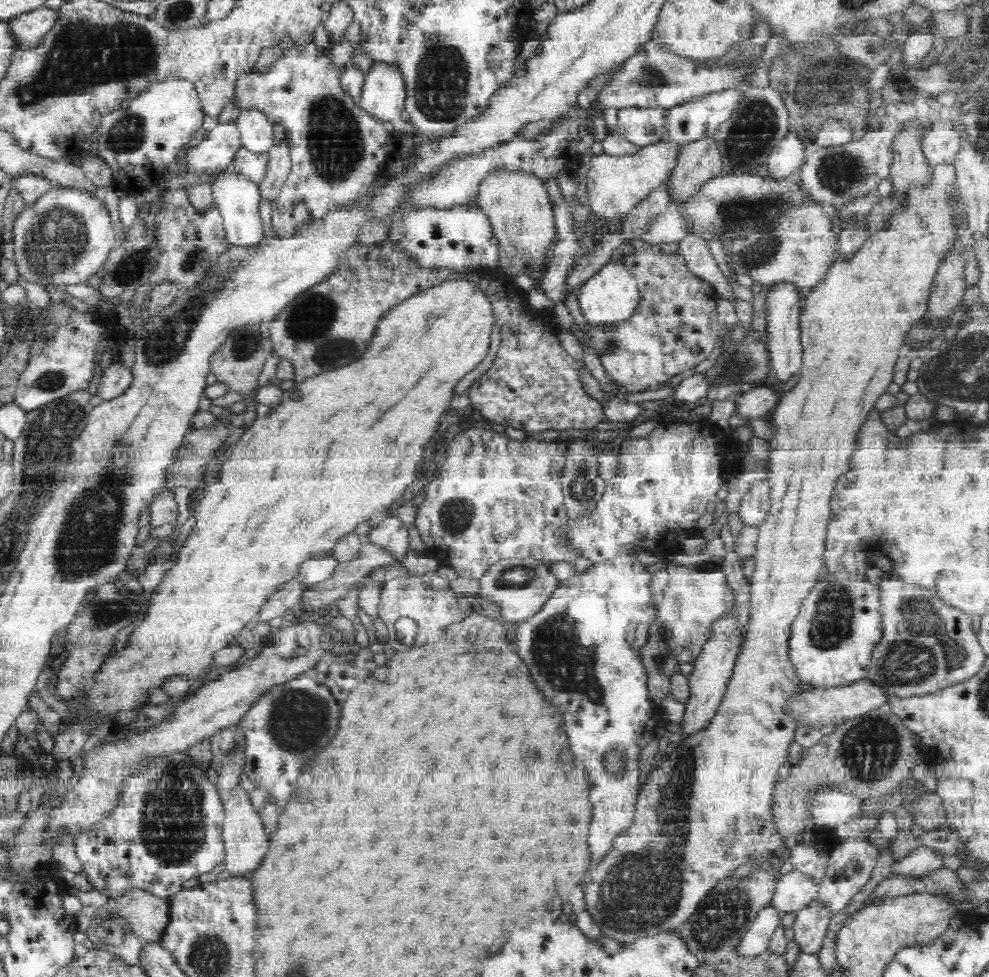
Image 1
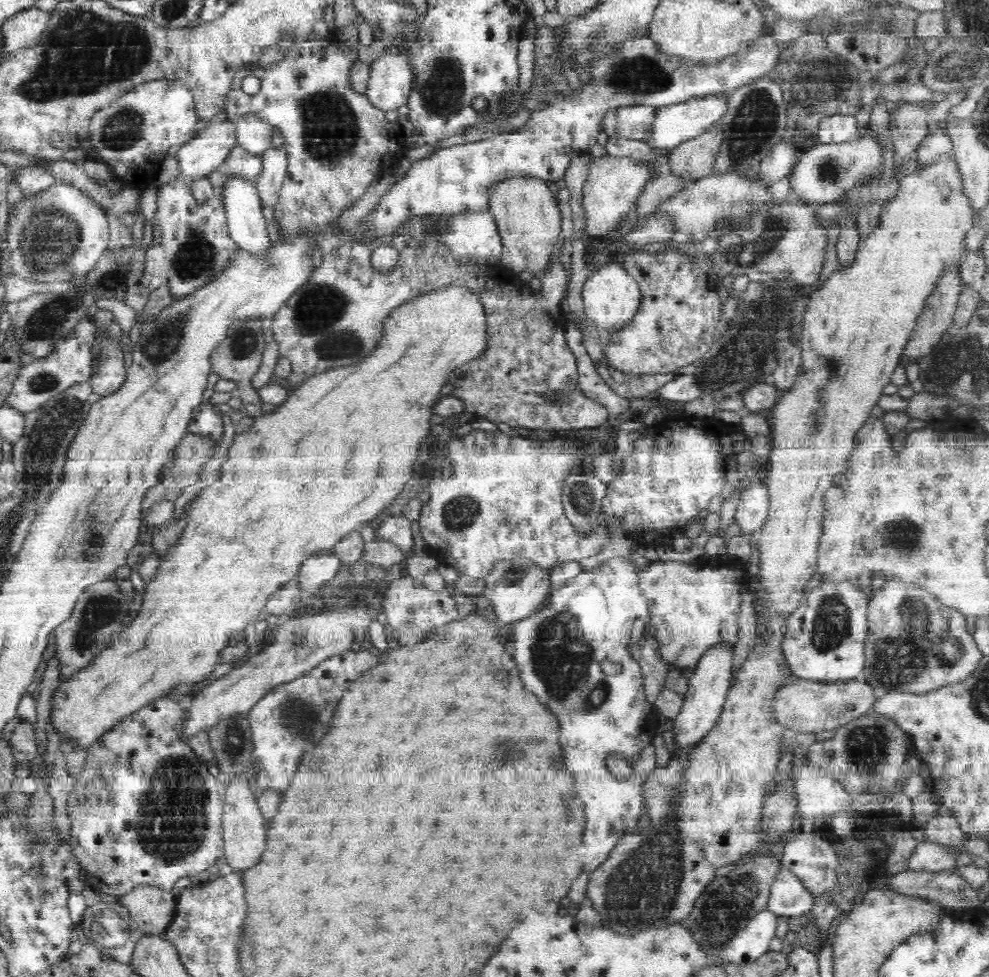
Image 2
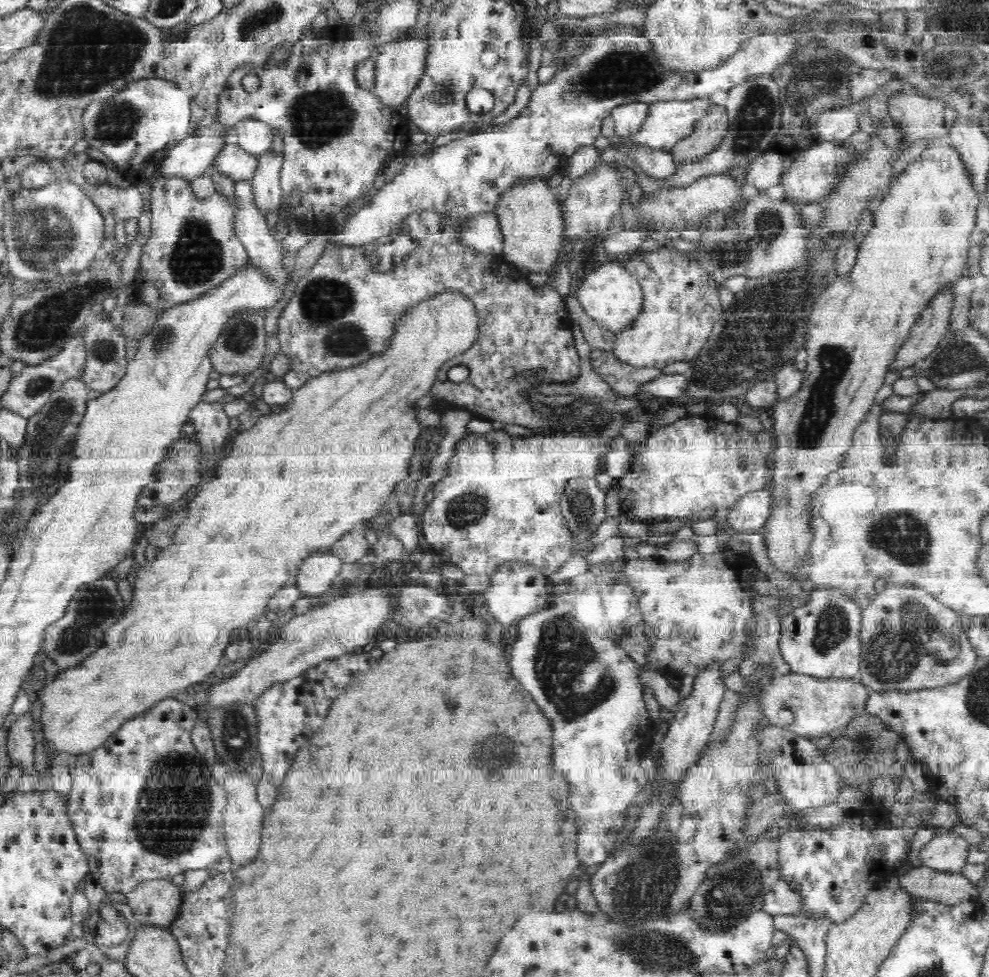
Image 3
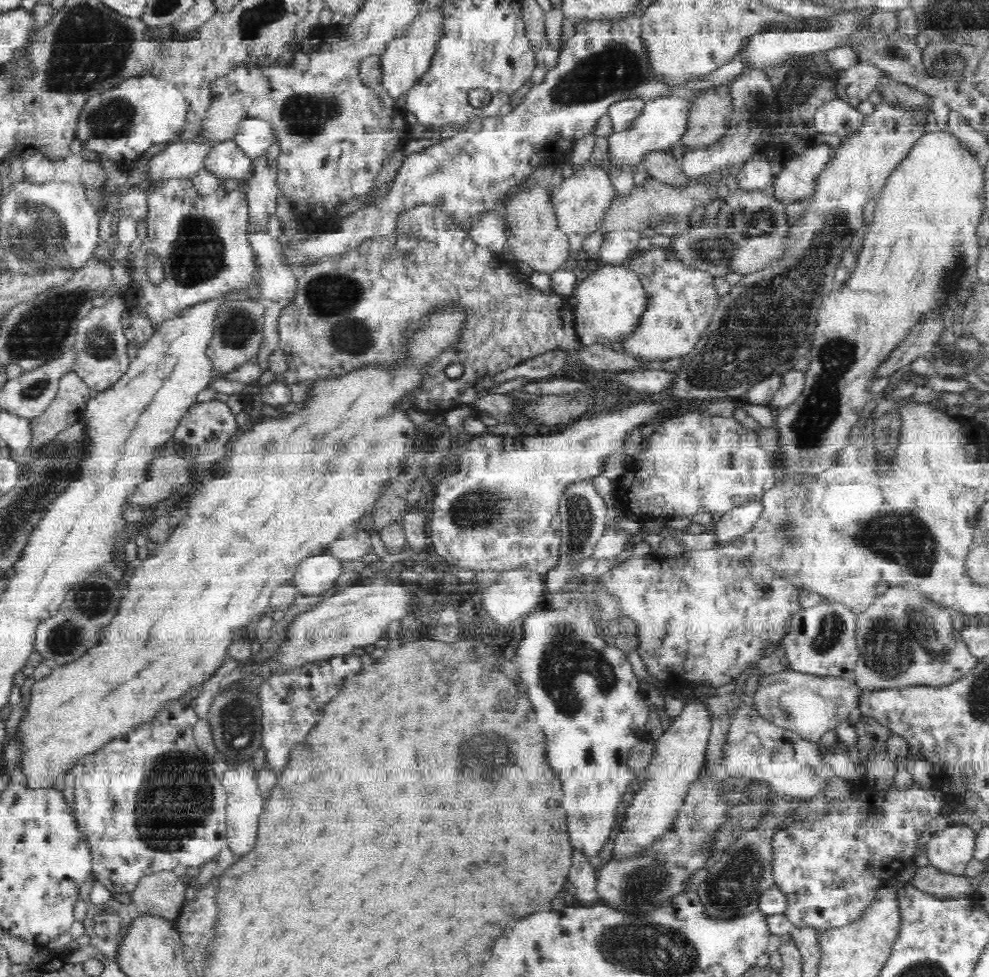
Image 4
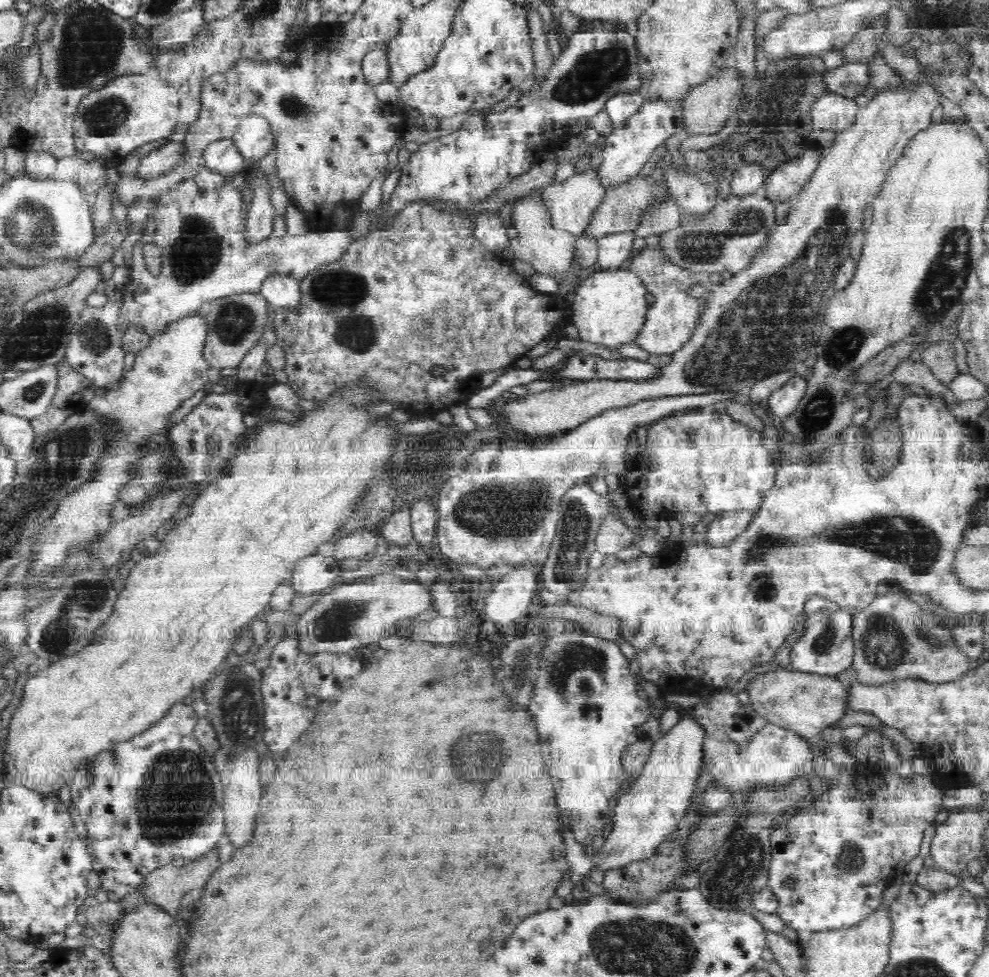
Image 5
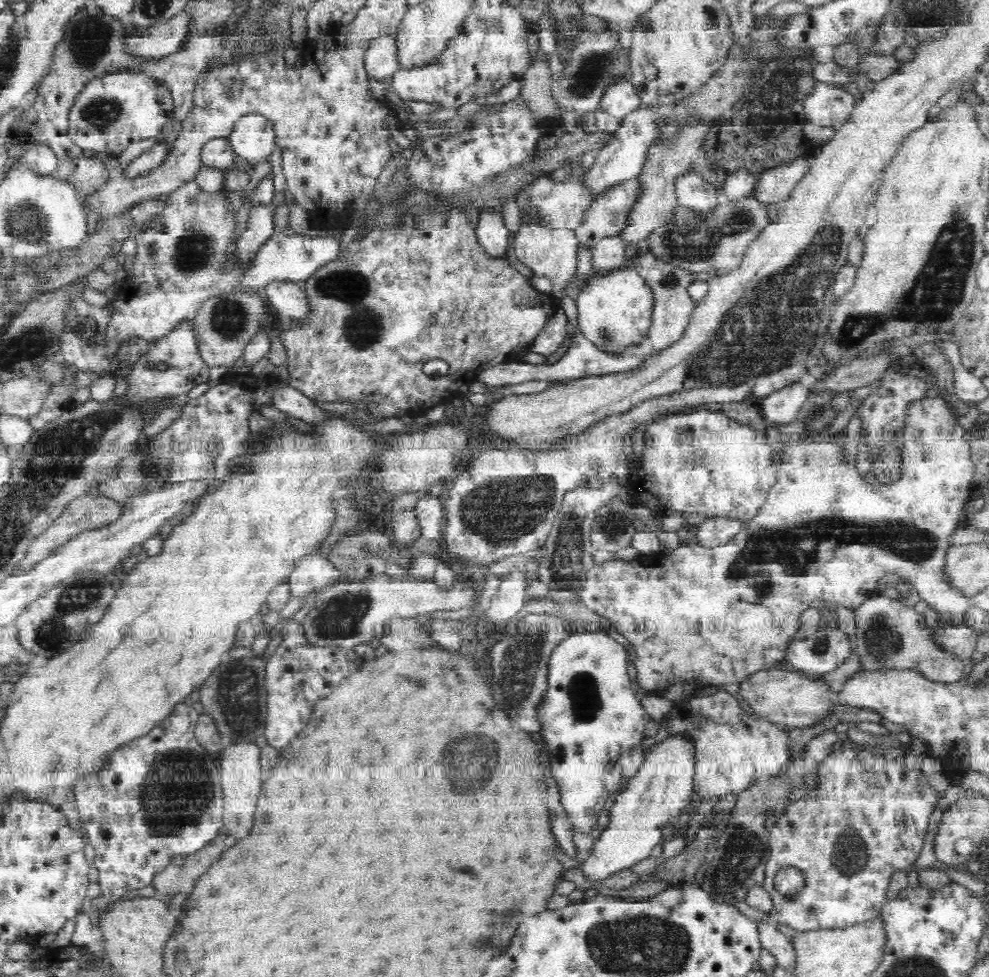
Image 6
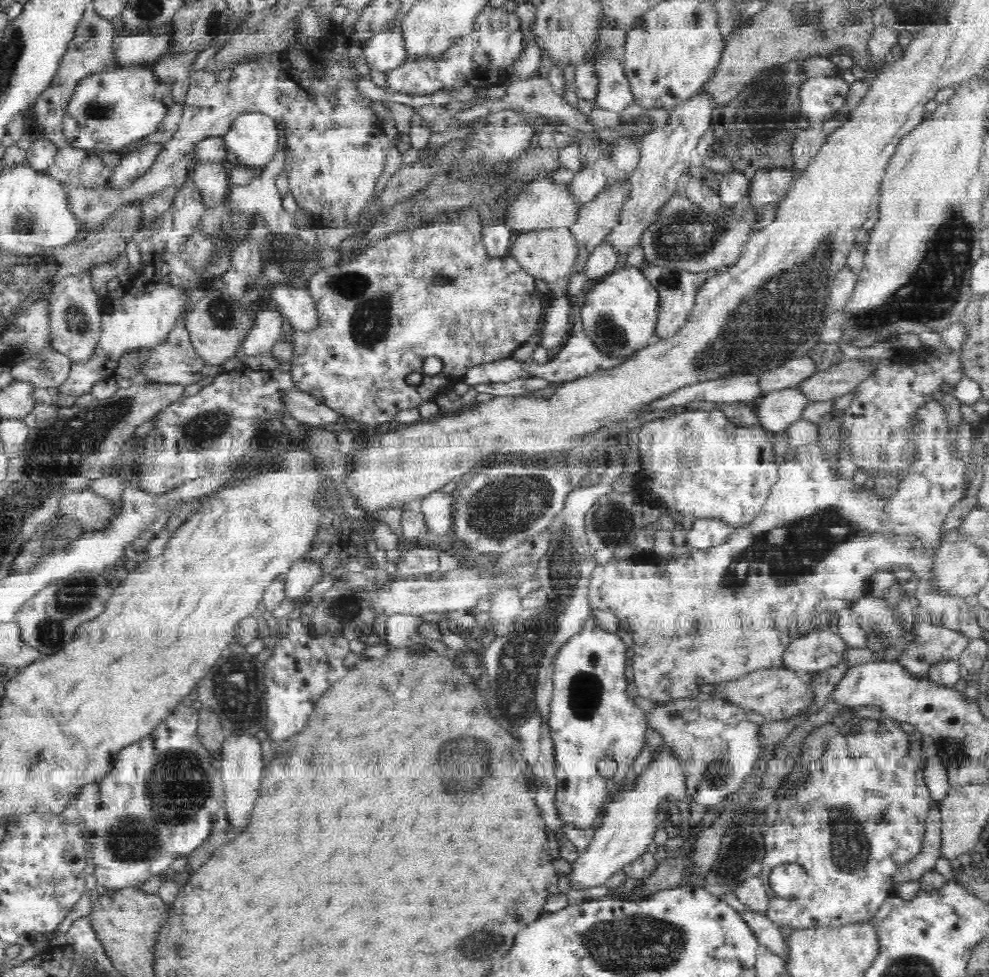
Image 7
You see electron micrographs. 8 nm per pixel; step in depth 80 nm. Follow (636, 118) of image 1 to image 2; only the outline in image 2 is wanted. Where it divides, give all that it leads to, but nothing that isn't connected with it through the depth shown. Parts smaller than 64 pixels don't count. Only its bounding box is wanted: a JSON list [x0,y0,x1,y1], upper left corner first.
[615,104,654,141]

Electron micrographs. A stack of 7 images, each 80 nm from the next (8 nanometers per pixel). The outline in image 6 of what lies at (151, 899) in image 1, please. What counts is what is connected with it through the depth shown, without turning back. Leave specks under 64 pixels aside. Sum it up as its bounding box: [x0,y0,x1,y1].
[153,828,226,902]

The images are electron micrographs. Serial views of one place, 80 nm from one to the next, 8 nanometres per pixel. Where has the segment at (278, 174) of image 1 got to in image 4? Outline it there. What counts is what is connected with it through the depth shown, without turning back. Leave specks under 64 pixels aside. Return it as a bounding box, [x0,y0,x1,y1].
[242,157,279,235]

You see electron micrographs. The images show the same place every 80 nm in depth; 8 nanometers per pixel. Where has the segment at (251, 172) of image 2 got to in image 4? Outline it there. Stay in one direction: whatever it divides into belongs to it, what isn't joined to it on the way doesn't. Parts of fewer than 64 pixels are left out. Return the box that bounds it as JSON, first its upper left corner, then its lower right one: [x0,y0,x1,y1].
[203,139,253,182]

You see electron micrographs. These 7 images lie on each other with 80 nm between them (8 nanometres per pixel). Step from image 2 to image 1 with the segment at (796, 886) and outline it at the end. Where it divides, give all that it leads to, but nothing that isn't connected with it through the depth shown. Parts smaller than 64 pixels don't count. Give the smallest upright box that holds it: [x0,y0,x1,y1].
[772,871,818,912]

